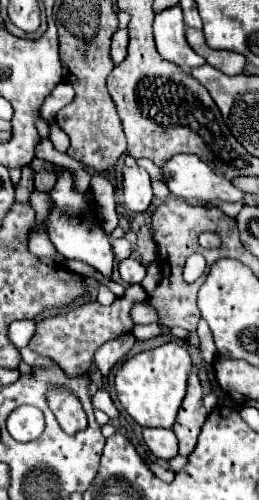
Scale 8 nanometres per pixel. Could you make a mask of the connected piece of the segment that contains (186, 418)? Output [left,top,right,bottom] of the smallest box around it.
[172,375,208,457]

